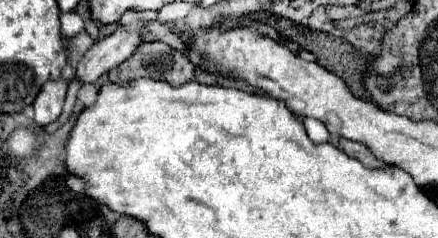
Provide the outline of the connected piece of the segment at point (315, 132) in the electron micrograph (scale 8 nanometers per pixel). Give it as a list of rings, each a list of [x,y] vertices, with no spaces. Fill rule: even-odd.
[[[306,117],[303,121],[309,138],[316,143],[324,143],[329,140],[330,134],[323,122]]]

